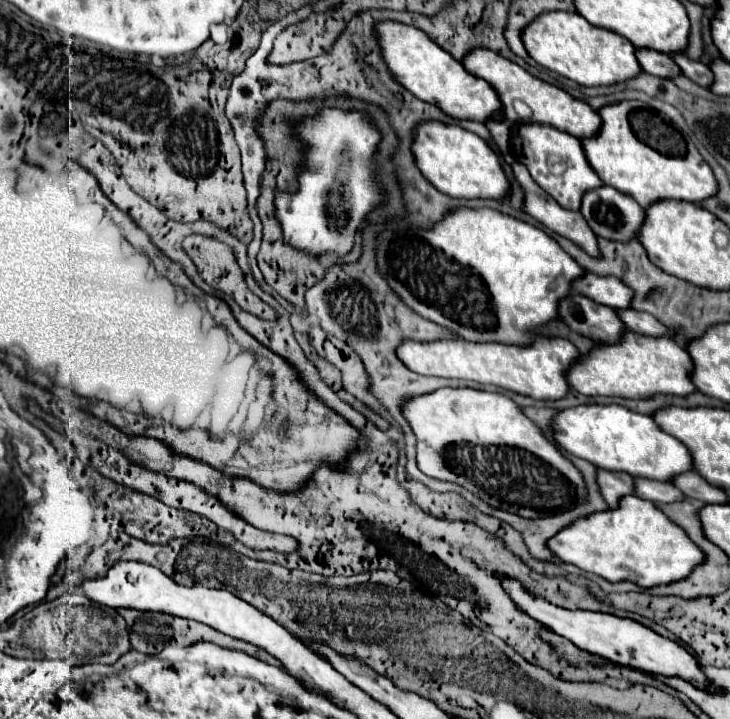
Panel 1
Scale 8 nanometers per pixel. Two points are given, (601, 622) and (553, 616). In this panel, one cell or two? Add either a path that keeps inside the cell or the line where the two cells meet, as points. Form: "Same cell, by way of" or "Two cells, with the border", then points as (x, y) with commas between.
Same cell, by way of (577, 621)

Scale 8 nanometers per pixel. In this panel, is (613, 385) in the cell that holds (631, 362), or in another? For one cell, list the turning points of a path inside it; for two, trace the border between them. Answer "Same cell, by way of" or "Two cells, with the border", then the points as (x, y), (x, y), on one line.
Same cell, by way of (620, 362)

